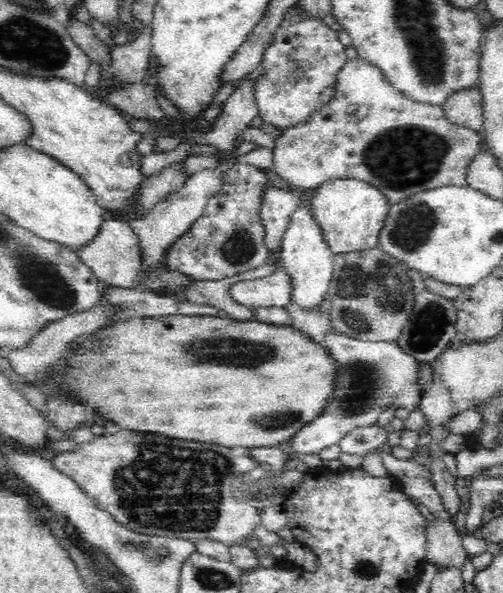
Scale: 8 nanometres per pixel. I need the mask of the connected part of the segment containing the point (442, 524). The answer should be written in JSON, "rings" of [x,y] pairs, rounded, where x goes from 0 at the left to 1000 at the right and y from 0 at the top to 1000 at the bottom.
{"rings":[[[865,872],[861,880],[849,879],[845,889],[851,926],[847,944],[871,958],[918,958],[930,934],[899,877]]]}

